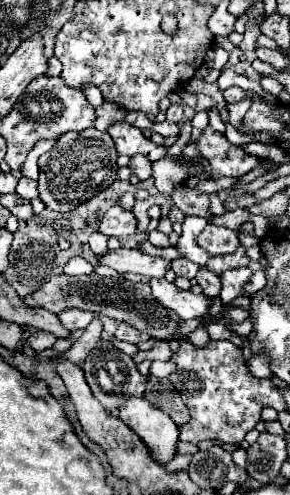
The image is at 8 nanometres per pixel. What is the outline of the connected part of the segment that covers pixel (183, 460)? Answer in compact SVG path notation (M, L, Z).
M175 455L175 459L167 465L169 467L169 473L173 473L173 471L187 471L187 467L189 467L189 461L191 461L191 455Z

